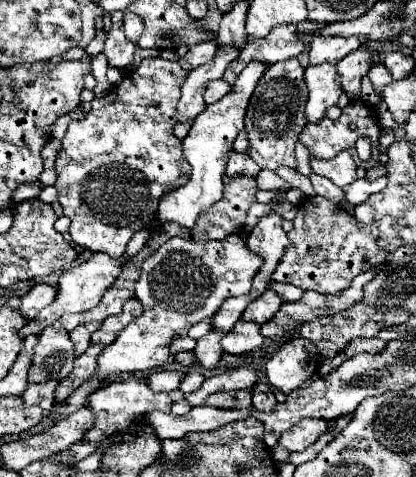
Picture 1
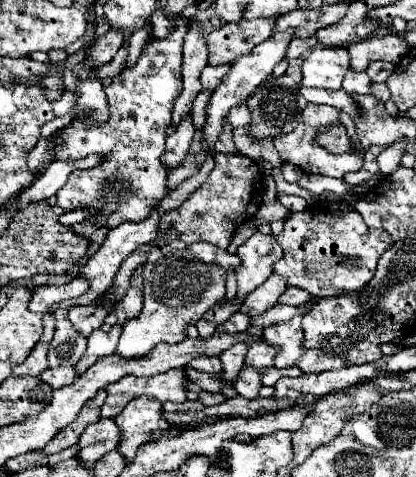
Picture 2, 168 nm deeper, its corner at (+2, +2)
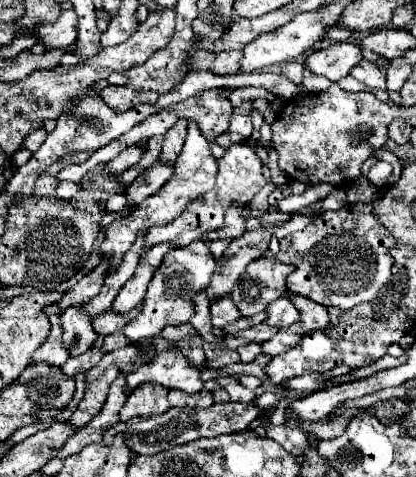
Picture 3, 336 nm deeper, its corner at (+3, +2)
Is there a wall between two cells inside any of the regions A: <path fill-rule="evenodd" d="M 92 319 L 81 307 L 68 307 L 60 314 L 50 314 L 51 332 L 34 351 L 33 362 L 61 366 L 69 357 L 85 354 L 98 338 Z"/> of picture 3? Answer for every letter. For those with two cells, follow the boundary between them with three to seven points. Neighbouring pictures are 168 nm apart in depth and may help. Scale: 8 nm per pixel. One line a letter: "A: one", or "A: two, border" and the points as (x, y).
A: two, border (59, 314), (62, 330), (61, 340), (69, 356)

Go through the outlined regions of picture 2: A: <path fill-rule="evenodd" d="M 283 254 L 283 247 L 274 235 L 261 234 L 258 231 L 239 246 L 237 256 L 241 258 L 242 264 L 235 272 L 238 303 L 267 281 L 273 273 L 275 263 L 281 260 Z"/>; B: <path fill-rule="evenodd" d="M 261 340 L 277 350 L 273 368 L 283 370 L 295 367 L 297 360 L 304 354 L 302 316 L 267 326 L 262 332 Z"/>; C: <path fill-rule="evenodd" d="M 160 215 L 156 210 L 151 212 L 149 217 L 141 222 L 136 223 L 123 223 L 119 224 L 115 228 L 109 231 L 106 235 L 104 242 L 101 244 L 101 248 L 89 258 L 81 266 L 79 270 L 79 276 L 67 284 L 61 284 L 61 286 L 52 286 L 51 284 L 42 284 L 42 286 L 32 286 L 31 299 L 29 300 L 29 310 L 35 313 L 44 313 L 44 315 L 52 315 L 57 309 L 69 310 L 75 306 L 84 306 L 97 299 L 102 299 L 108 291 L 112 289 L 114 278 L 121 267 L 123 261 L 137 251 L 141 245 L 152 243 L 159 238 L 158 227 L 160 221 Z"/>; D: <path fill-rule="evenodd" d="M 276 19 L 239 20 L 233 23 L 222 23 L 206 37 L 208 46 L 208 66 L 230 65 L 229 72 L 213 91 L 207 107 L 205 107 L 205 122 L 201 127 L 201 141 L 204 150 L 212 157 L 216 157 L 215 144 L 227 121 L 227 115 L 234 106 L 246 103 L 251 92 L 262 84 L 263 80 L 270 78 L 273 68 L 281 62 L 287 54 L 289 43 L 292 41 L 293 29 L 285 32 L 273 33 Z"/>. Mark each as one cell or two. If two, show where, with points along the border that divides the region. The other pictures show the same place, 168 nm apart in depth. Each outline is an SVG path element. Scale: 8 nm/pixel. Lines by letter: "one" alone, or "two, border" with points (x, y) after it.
A: one
B: one
C: two, border (77, 278), (86, 281), (86, 290), (75, 298), (55, 302), (44, 313)
D: two, border (272, 34), (257, 43), (245, 55), (239, 56), (230, 65)

